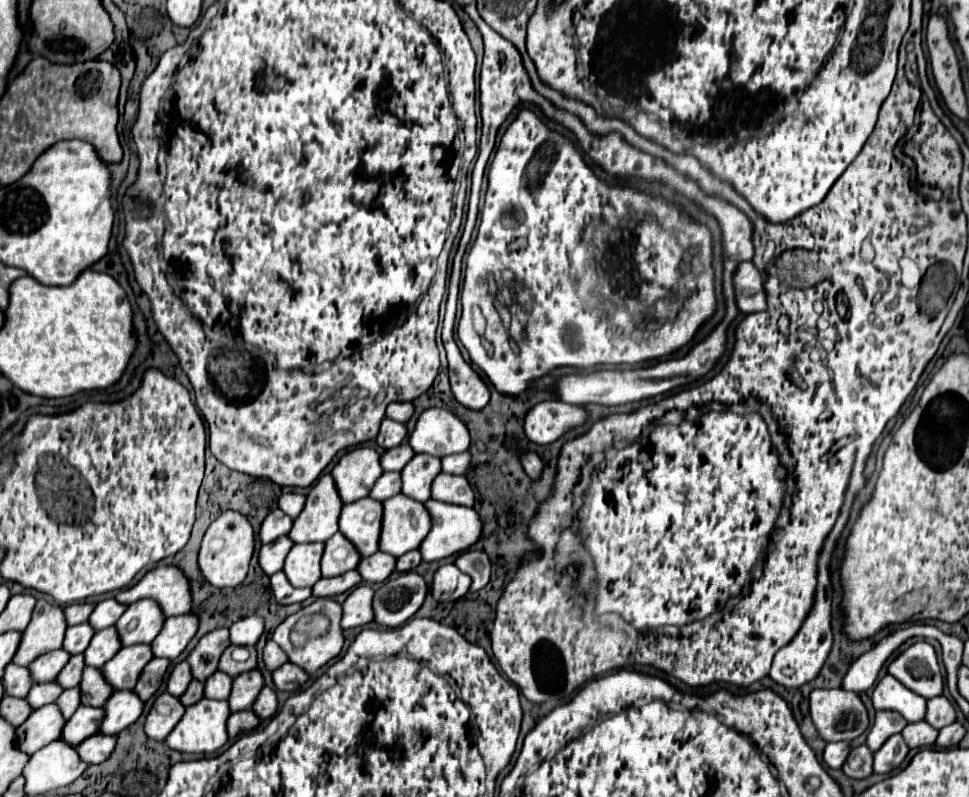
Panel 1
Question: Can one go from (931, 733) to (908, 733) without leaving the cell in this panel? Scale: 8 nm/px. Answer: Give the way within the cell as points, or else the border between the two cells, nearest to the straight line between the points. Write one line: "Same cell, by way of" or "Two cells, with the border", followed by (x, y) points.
Same cell, by way of (919, 728)

